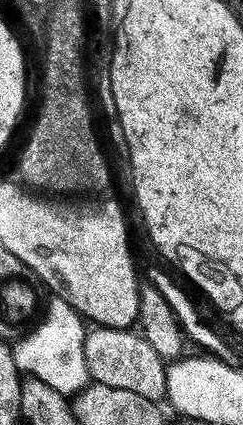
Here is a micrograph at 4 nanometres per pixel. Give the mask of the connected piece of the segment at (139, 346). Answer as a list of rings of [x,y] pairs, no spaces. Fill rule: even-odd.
[[[105,326],[90,328],[84,337],[84,359],[90,380],[98,385],[133,391],[135,395],[156,402],[166,396],[166,364],[151,343],[147,343],[145,337],[136,330]]]

